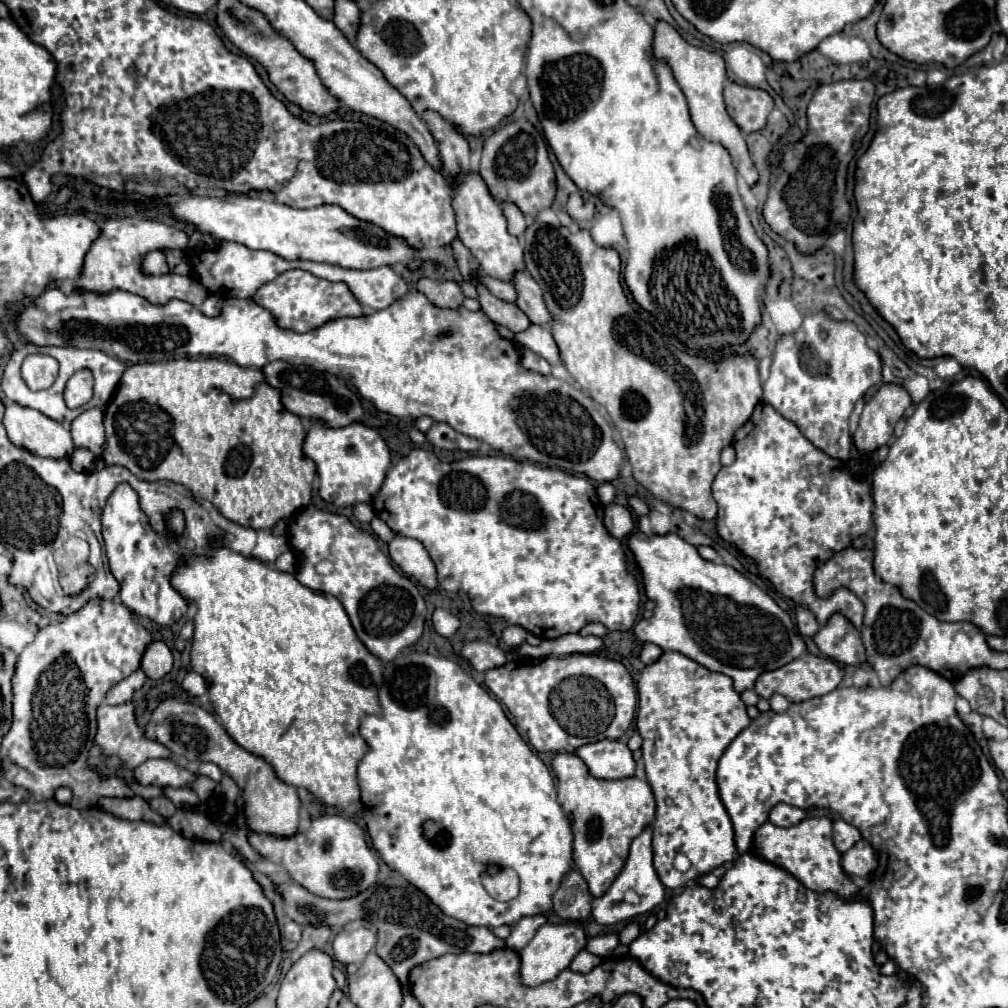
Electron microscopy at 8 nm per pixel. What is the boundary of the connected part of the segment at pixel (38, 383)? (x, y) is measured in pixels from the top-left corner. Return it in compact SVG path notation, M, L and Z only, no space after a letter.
M33 354L27 356L27 376L31 376L31 388L33 390L45 390L49 388L57 378L57 360L45 354Z

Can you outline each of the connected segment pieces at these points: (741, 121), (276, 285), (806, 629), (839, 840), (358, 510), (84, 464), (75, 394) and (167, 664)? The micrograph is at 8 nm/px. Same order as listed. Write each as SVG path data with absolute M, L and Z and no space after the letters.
M727 82L725 104L729 116L745 134L761 130L773 110L773 98L765 90L741 86L737 82Z
M289 270L289 272L281 274L277 280L267 282L265 286L259 288L259 292L255 294L253 300L259 306L267 308L277 318L281 328L287 328L293 332L309 332L335 318L365 314L363 306L351 296L347 284L321 280L305 270Z
M797 606L797 610L795 610L795 620L797 620L797 630L799 630L801 636L813 638L813 636L817 634L817 630L821 628L821 626L817 624L815 616L813 616L807 608L803 608L803 606Z
M835 820L833 822L832 838L835 842L835 848L839 852L847 852L857 840L861 840L861 832L845 820Z
M361 502L361 504L355 504L353 506L353 516L361 522L361 524L369 524L373 520L373 508L367 504L367 502Z
M77 448L73 454L71 454L71 464L75 470L83 472L83 470L89 470L93 464L95 464L95 454L91 450L81 450Z
M77 372L65 386L65 402L69 408L79 408L93 396L93 378L89 372Z
M151 642L143 654L141 668L149 678L161 678L173 668L173 654L165 642Z

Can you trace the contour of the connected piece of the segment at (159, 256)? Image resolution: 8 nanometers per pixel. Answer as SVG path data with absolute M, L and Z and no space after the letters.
M161 250L149 252L141 262L141 272L147 276L159 276L169 274L169 264L165 262L165 254Z

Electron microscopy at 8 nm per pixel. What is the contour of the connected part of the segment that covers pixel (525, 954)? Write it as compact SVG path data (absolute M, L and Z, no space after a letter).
M545 924L545 926L541 926L537 930L537 934L533 936L533 940L529 942L529 946L525 946L525 950L519 952L521 984L535 988L543 982L557 978L557 974L563 972L565 968L569 968L573 958L585 948L585 942L587 942L587 938L585 938L583 930L575 924Z

